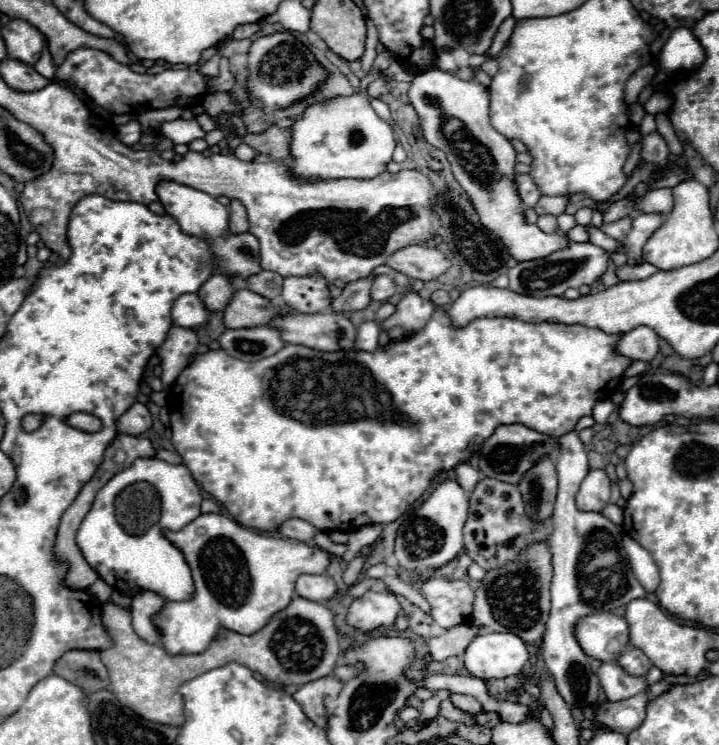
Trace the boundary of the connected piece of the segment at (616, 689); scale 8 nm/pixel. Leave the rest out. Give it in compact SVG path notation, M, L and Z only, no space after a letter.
M601 664L597 670L597 678L609 702L625 700L637 694L651 694L651 684L647 678L627 676L617 664Z

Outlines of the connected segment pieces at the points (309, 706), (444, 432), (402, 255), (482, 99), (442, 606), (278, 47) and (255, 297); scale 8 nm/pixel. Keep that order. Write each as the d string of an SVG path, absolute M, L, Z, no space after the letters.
M325 676L313 682L307 682L299 686L299 690L293 694L293 698L303 708L305 716L319 728L327 726L327 712L323 708L323 700L327 696L337 696L339 688L343 688L343 682L339 682L333 676Z
M435 310L431 320L423 330L417 334L407 336L407 340L391 342L387 350L369 352L319 352L307 348L307 354L287 358L275 366L269 356L267 360L257 360L255 364L245 364L229 356L223 348L209 350L205 354L197 354L193 362L179 374L175 384L169 388L167 394L167 408L171 416L171 432L173 432L173 446L181 454L185 466L191 470L195 482L203 486L217 502L221 502L239 524L245 528L255 528L263 532L277 532L277 528L289 518L301 518L311 522L317 530L323 532L355 532L365 524L389 524L397 520L431 484L433 476L443 468L455 468L457 464L465 462L479 444L497 428L497 424L515 424L523 422L527 428L547 434L551 438L559 438L575 428L581 416L589 416L597 398L609 398L613 388L621 384L627 366L633 362L627 356L617 352L617 342L621 334L605 334L595 328L587 328L581 324L529 324L515 318L477 318L465 328L453 328L445 310Z
M407 246L395 252L387 266L413 280L429 282L445 274L451 268L451 260L435 246Z
M429 66L415 74L407 96L419 116L425 140L445 152L457 182L473 200L481 224L507 244L507 250L515 260L537 260L569 244L567 236L545 234L537 226L525 224L525 206L513 184L517 152L511 142L489 124L489 90L483 84L473 80L463 82L437 66Z
M407 572L409 584L419 586L423 596L431 606L431 618L441 628L453 628L457 624L469 622L475 602L475 586L467 580L445 580L427 578L421 580L419 572Z
M275 32L261 36L251 44L247 54L247 90L271 108L285 108L303 96L321 88L327 72L319 66L313 54L289 32Z
M241 288L235 292L233 300L225 308L223 322L227 328L255 328L267 326L273 318L291 314L293 308L281 304L279 300L267 300L249 288Z

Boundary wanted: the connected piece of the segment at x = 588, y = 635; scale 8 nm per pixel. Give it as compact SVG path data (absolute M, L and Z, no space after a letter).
M611 612L583 616L575 624L575 640L593 660L611 660L629 646L629 628L621 616Z

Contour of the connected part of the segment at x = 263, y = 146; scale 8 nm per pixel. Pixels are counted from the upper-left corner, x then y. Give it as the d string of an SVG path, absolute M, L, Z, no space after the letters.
M267 122L267 128L259 134L245 132L243 142L249 144L255 152L267 158L287 158L287 144L291 142L291 136L287 136L285 130L281 130L277 124Z

